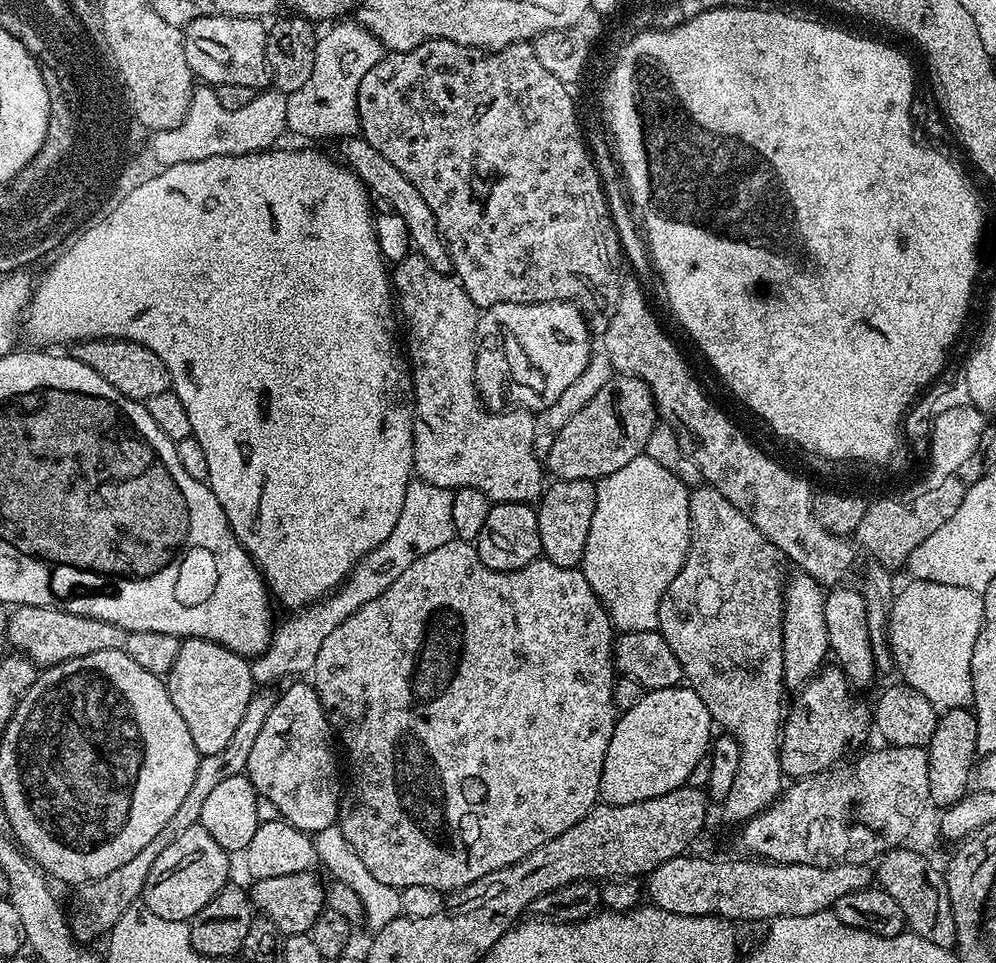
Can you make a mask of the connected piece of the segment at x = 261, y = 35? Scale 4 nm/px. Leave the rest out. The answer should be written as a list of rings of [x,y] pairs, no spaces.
[[[203,16],[184,25],[182,31],[186,62],[197,81],[211,86],[238,83],[255,90],[269,87],[270,77],[266,62],[268,28],[264,20],[245,16]]]

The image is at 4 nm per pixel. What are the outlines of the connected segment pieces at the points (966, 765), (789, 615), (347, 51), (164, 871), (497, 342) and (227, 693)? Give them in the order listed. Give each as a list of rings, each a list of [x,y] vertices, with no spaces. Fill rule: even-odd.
[[[967,707],[950,709],[937,719],[936,729],[928,743],[928,765],[930,766],[929,801],[937,809],[949,808],[954,802],[968,795],[974,780],[974,769],[978,759],[978,722],[975,711]]]
[[[805,574],[787,581],[784,589],[784,637],[782,638],[782,666],[784,687],[799,690],[824,667],[830,656],[826,634],[824,598],[826,592],[814,578]]]
[[[336,22],[328,33],[321,35],[314,50],[314,70],[310,78],[298,90],[287,93],[287,131],[296,136],[305,136],[305,141],[333,140],[357,135],[360,132],[360,119],[356,113],[358,86],[370,70],[386,54],[383,44],[366,29],[355,22]]]
[[[197,826],[178,834],[178,838],[154,858],[154,866],[150,866],[150,878],[146,878],[142,897],[143,907],[158,914],[158,918],[191,921],[198,910],[229,883],[228,860],[229,853],[224,852],[204,828]]]
[[[570,300],[541,304],[502,302],[483,309],[480,321],[476,323],[476,389],[481,402],[489,410],[545,412],[558,402],[561,394],[573,384],[574,378],[586,370],[588,360],[594,354],[591,338],[588,321],[580,307]]]
[[[202,638],[181,639],[178,660],[168,672],[166,683],[170,698],[178,714],[182,714],[182,722],[186,722],[186,730],[190,730],[190,738],[194,738],[194,746],[201,756],[218,754],[218,750],[226,747],[238,722],[242,722],[242,714],[246,714],[254,691],[251,663],[226,650],[226,646]]]

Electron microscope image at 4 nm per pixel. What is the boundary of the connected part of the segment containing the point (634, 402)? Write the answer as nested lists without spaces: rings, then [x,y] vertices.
[[[623,374],[613,375],[611,380],[551,437],[546,468],[556,480],[600,481],[645,455],[647,439],[658,425],[656,403],[650,390],[637,378]]]

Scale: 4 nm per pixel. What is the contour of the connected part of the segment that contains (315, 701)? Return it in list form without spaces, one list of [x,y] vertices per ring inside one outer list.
[[[308,682],[289,684],[292,685],[284,693],[281,691],[277,695],[274,710],[270,710],[270,718],[262,725],[262,734],[258,734],[254,750],[250,750],[248,768],[264,768],[263,799],[268,799],[283,819],[299,832],[315,834],[337,823],[342,772],[340,776],[332,723],[324,713],[316,689]]]

